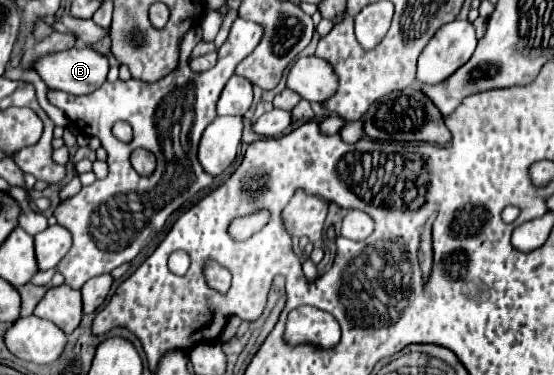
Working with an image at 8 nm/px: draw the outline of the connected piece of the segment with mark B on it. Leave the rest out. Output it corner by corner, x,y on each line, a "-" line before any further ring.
85,46
85,48
69,48
69,50
63,50
63,52
39,56
33,62
33,70
41,76
41,80
51,90
63,90
63,92
69,92
69,94
89,94
89,92
97,90
107,80
109,62
103,54

